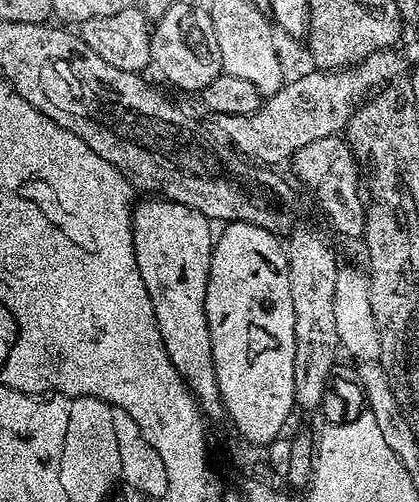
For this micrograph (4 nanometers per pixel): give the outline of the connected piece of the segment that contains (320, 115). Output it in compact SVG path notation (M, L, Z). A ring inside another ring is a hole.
M382 48L380 52L369 54L358 64L338 70L310 70L296 80L288 79L282 88L264 99L263 105L248 116L221 116L217 123L224 132L226 143L240 156L264 166L279 166L282 160L290 161L301 146L309 146L317 138L329 138L342 133L347 121L360 104L364 103L376 90L395 82L403 72L403 56L395 48Z

